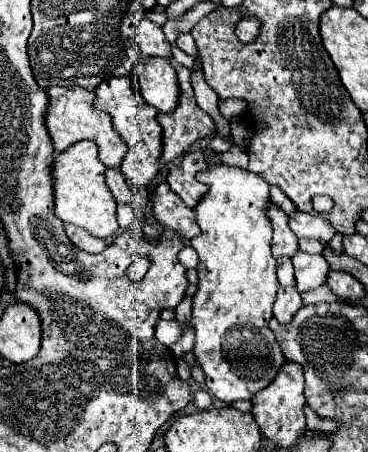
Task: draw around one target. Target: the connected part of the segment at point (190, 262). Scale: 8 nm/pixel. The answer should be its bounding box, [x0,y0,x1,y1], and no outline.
[179,245,197,269]

